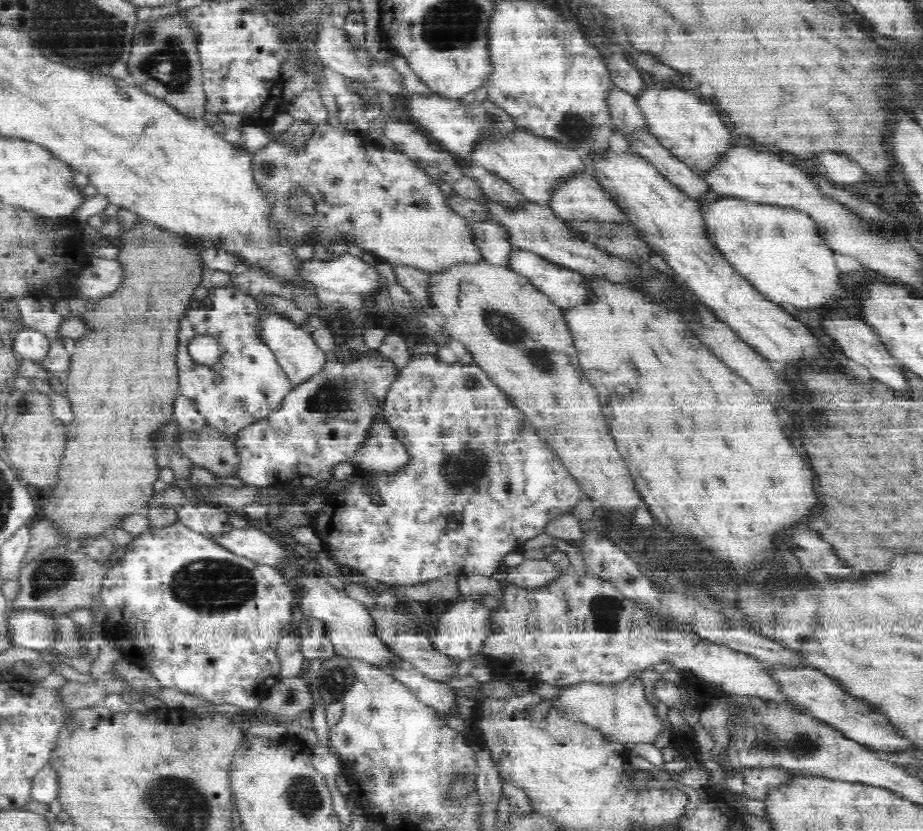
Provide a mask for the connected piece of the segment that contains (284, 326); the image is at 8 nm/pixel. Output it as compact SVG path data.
M270 312L269 316L263 319L262 339L274 351L280 366L286 373L287 379L294 387L314 376L326 362L325 351L317 346L316 341L311 338L310 334L306 334L300 326L274 312Z

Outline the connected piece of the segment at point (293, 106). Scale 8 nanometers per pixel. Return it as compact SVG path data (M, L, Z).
M310 90L296 96L286 106L286 112L291 114L296 122L307 124L310 128L320 128L324 124L329 124L331 116L328 115L328 110L317 91Z

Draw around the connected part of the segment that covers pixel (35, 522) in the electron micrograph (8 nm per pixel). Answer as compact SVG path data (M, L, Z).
M34 518L30 522L30 534L30 544L25 550L26 554L19 562L20 570L28 566L30 562L34 562L42 552L46 552L46 550L60 544L60 538L56 536L56 530L52 528L50 522L46 522L43 518Z

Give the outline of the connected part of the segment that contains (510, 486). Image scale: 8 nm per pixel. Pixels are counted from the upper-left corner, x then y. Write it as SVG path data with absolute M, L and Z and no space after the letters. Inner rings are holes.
M414 352L409 357L406 366L401 368L398 382L390 390L388 404L386 404L386 417L392 425L394 438L406 445L406 449L412 454L412 462L404 471L397 474L370 473L373 476L373 481L369 485L347 483L340 493L324 495L326 507L313 514L315 532L322 538L329 556L335 562L352 568L356 574L367 576L370 579L370 586L374 589L425 583L427 580L446 575L456 577L474 574L490 576L504 563L504 558L510 552L522 551L523 544L534 536L540 536L546 524L550 524L552 520L558 520L566 514L571 514L572 510L578 506L578 502L586 498L585 494L580 492L574 477L566 472L566 468L562 465L557 454L528 420L528 415L512 403L510 395L488 375L482 365L476 361L470 362L470 364L464 364L458 360L452 363L443 362L437 353L420 354L420 352ZM373 487L378 491L378 498L380 498L378 502L374 502L374 498L370 496L370 488Z

